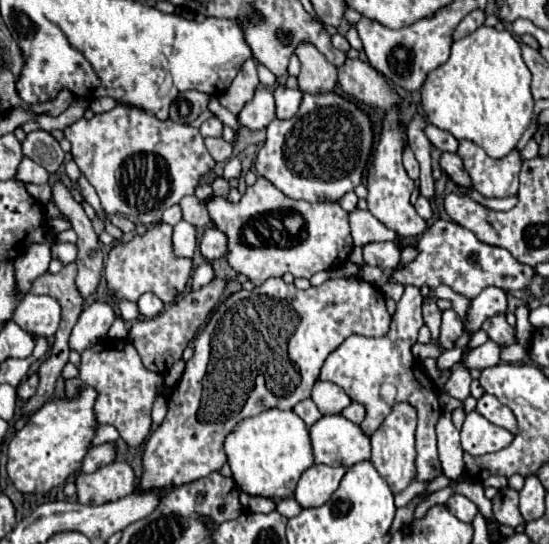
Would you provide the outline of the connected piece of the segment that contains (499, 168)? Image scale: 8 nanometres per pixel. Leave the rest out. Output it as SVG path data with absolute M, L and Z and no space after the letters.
M461 140L457 154L461 160L465 160L463 166L469 172L473 188L477 192L493 198L517 196L521 172L521 158L517 150L513 150L509 156L501 160L495 160L489 158L485 150L479 148L475 142Z

